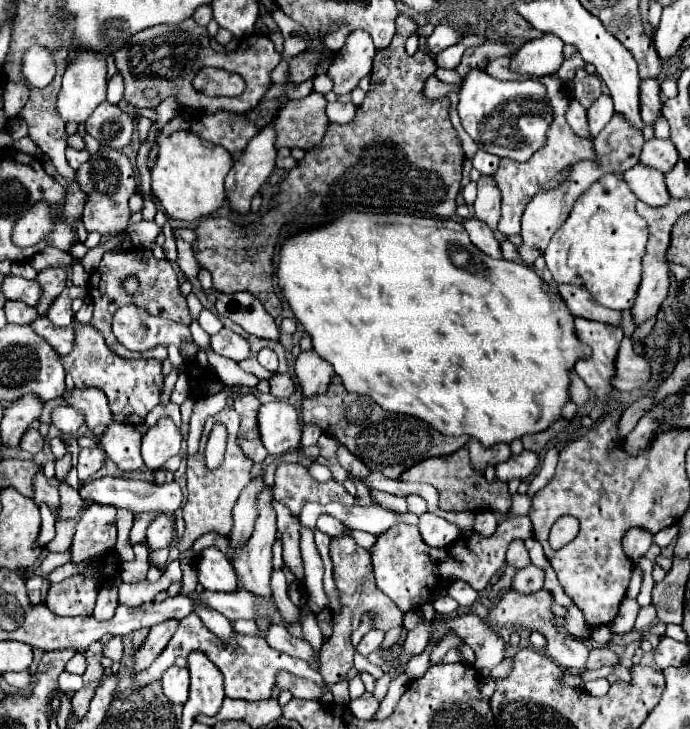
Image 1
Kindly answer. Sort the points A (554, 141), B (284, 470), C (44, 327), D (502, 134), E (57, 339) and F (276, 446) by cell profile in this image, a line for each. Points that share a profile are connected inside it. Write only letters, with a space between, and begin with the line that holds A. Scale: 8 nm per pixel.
A
B
C E
D
F

